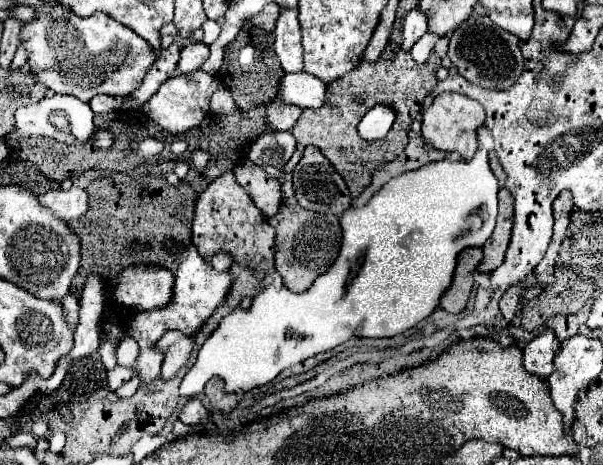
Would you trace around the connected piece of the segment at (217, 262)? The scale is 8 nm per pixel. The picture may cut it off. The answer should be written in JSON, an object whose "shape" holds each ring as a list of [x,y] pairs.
{"shape":[[[217,252],[213,258],[211,258],[211,266],[217,270],[217,272],[225,272],[231,268],[231,258],[225,254],[225,252]]]}

